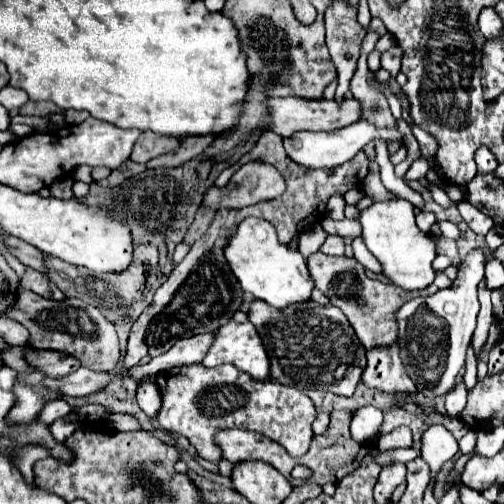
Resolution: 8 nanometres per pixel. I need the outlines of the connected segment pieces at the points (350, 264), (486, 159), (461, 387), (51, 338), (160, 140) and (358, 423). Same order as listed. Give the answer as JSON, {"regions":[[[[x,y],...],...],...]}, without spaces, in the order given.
{"regions":[[[[315,252],[313,256],[309,256],[307,262],[309,262],[309,272],[315,280],[315,286],[331,300],[331,304],[335,304],[343,310],[343,314],[347,316],[349,324],[353,326],[357,338],[361,340],[361,344],[367,350],[371,350],[375,346],[389,346],[395,342],[395,338],[397,338],[395,310],[399,310],[399,306],[403,306],[403,302],[409,302],[415,296],[431,296],[437,290],[451,286],[451,280],[443,272],[437,272],[433,284],[427,290],[409,292],[409,290],[403,290],[397,286],[389,286],[381,278],[367,278],[365,268],[355,258],[325,256],[323,252]]],[[[481,146],[475,152],[475,162],[477,162],[477,170],[479,172],[493,172],[499,166],[499,162],[493,156],[493,152],[489,148],[485,148],[485,146]]],[[[461,380],[445,398],[445,408],[447,412],[453,416],[453,418],[459,418],[461,410],[465,408],[465,400],[467,400],[467,388],[465,388],[465,382]]],[[[19,290],[15,306],[9,310],[9,318],[17,320],[29,330],[29,346],[59,350],[77,358],[85,368],[95,372],[113,372],[121,354],[115,326],[95,308],[79,298],[65,298],[61,302],[47,300],[31,290]]],[[[141,132],[141,136],[137,138],[137,142],[133,146],[131,160],[139,162],[139,164],[145,164],[159,154],[171,152],[173,146],[177,146],[177,140],[173,140],[173,138],[159,136],[159,134],[153,134],[153,132]]],[[[363,406],[355,410],[351,422],[351,436],[357,442],[369,442],[371,436],[381,430],[381,424],[383,424],[383,412],[375,406]]]]}

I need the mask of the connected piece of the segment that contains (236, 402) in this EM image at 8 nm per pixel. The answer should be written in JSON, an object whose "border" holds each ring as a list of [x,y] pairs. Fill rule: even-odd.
{"border":[[[203,364],[179,366],[169,372],[161,372],[157,376],[157,386],[163,400],[157,414],[161,426],[183,434],[197,454],[209,462],[221,460],[221,450],[215,446],[215,434],[225,428],[243,428],[273,438],[293,458],[299,458],[309,450],[313,436],[311,424],[317,410],[311,398],[295,388],[279,382],[257,382],[231,364],[217,368],[205,368]]]}

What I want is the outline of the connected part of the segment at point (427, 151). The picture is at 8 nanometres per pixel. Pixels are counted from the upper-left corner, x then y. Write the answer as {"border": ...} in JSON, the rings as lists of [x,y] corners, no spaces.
{"border":[[[411,126],[411,130],[413,130],[413,136],[417,138],[417,142],[419,142],[419,146],[421,146],[421,152],[423,152],[423,156],[427,156],[427,158],[433,158],[433,154],[437,152],[437,148],[439,148],[439,144],[437,144],[437,138],[435,136],[431,136],[427,130],[423,130],[423,128],[419,128],[419,126]]]}

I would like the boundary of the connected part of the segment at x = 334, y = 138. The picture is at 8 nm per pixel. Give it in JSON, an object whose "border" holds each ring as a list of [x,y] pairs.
{"border":[[[361,120],[361,122],[355,122],[343,130],[331,130],[331,132],[299,132],[299,134],[293,134],[289,138],[283,140],[283,146],[289,154],[291,160],[295,160],[297,164],[305,166],[305,168],[335,168],[335,166],[341,166],[345,164],[347,160],[351,160],[365,144],[373,142],[373,140],[383,140],[385,144],[391,144],[391,142],[399,142],[403,146],[403,132],[399,132],[399,128],[375,128],[371,122],[367,120]]]}

